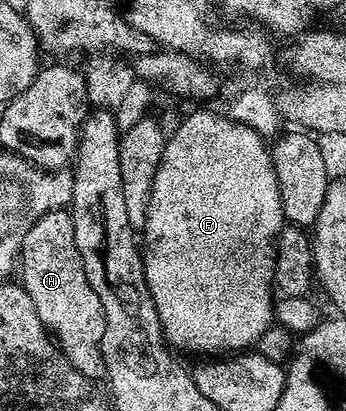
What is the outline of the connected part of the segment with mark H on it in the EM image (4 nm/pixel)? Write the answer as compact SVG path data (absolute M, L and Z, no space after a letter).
M67 209L47 213L29 229L23 240L23 246L19 249L17 269L18 272L23 272L21 284L24 291L28 293L41 323L54 338L64 359L77 372L84 374L90 371L89 369L94 365L96 368L101 361L99 348L103 338L103 308L97 295L89 287L89 279L85 275L82 263L79 262L79 252L75 246L75 236L73 235L73 219Z

